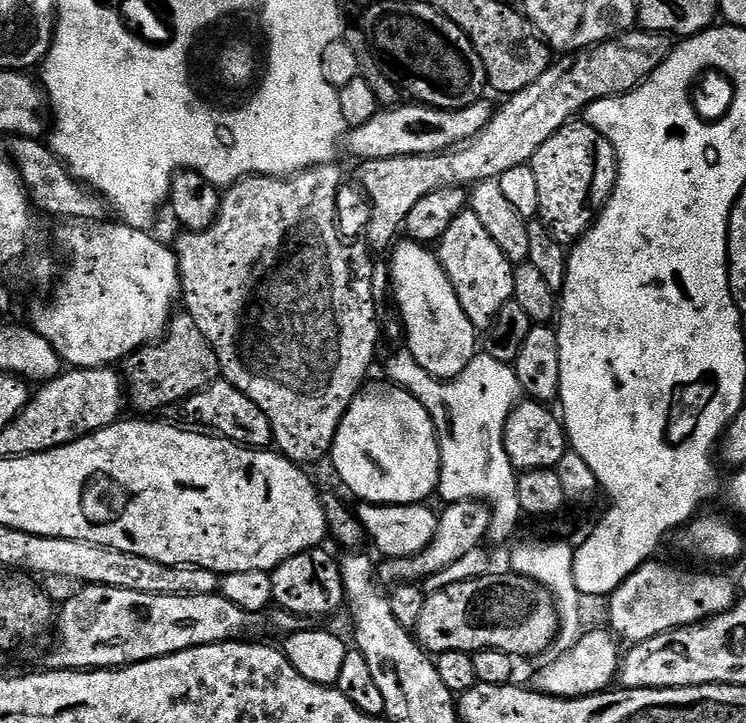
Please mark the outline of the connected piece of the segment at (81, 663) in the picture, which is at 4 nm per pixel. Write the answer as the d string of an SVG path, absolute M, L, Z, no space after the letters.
M86 584L74 598L63 601L54 625L56 645L48 656L47 667L52 670L111 670L126 668L130 664L178 654L207 644L222 644L226 640L243 637L243 632L264 628L269 624L279 634L301 631L301 617L285 612L276 606L267 613L243 612L225 596L159 596L158 594L138 594L138 590L118 590L114 586Z

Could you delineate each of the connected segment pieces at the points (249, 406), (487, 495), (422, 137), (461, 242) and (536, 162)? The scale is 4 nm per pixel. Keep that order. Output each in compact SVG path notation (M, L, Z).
M221 378L214 381L209 388L204 388L175 405L175 412L175 419L189 430L203 430L205 433L233 440L235 444L243 444L246 448L268 450L273 447L270 418L266 418L264 411L253 400L246 398L246 394L242 394L242 390L234 387L229 380Z
M401 350L388 364L387 379L418 398L436 423L436 435L440 438L438 496L444 502L496 502L499 496L507 492L509 495L515 489L518 469L510 462L504 445L504 427L522 396L513 365L478 354L453 380L438 380L418 366L411 352Z
M481 98L458 110L432 108L429 104L419 102L404 102L397 107L385 107L376 112L370 122L362 122L362 126L351 129L346 136L346 148L348 144L349 150L360 162L447 152L449 148L459 148L461 144L475 138L490 122L493 113L494 104L492 106L488 98Z
M465 210L450 222L450 230L438 241L440 265L446 270L466 318L477 330L487 330L498 318L502 306L514 297L514 265L508 261L506 254L498 250L494 238L490 238L486 226L478 219L478 214Z
M569 122L546 142L542 142L530 166L534 170L534 179L538 182L539 223L545 224L550 235L565 246L579 240L592 227L592 223L612 197L612 191L616 189L618 161L614 146L597 128L583 122Z

